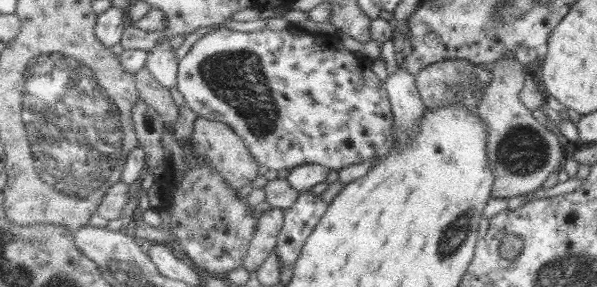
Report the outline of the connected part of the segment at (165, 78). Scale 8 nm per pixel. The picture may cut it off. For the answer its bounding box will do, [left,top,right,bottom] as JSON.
[146,37,179,88]

